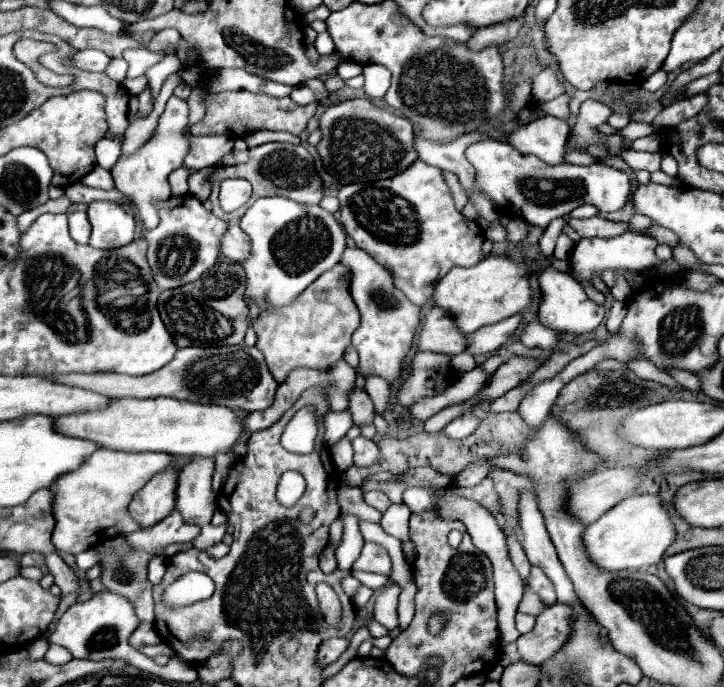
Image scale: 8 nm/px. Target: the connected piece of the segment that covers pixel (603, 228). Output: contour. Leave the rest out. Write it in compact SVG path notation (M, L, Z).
M590 217L590 219L570 219L568 225L580 235L580 237L604 237L610 239L614 235L624 233L628 227L626 223L612 223L600 217Z

